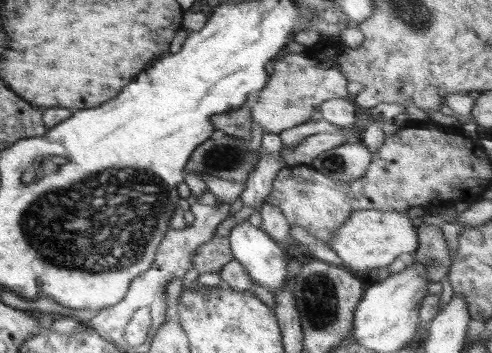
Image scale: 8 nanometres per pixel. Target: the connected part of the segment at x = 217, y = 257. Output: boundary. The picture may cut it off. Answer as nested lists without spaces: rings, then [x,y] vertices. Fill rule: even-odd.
[[[216,236],[196,250],[192,258],[192,265],[198,271],[198,275],[202,275],[203,273],[211,273],[211,271],[219,272],[232,260],[229,239]]]

